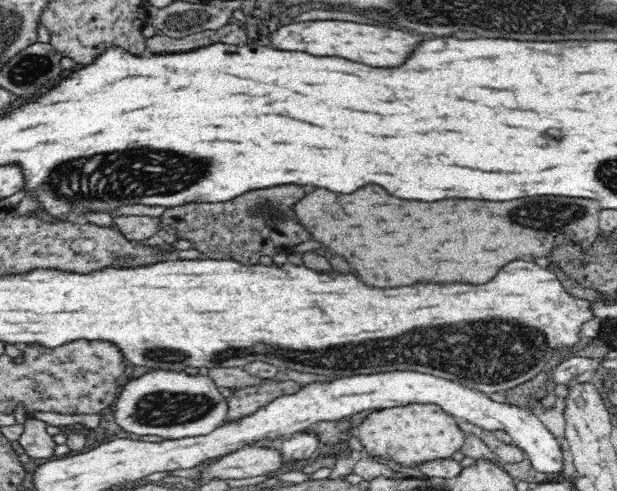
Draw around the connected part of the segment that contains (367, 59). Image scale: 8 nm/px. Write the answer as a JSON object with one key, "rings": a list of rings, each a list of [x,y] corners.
{"rings":[[[342,20],[294,22],[270,34],[270,42],[278,50],[300,50],[314,56],[344,56],[348,60],[362,62],[368,66],[400,66],[404,64],[406,56],[416,48],[420,40],[424,40],[424,36],[414,36],[410,32],[382,28],[382,26],[342,22]]]}

